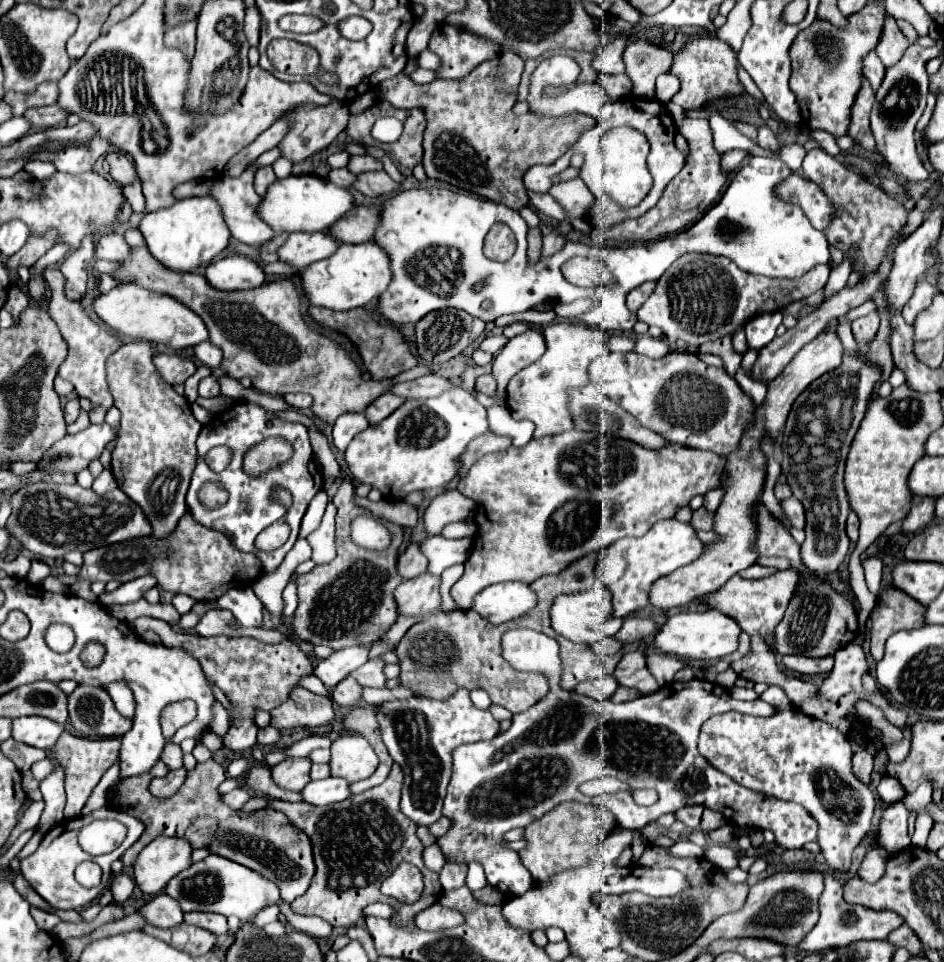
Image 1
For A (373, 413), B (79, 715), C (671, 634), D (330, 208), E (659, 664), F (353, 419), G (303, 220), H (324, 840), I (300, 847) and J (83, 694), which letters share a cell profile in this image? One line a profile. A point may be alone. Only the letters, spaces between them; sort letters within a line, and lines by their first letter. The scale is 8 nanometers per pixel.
A
B J
C
D G
E
F
H
I

